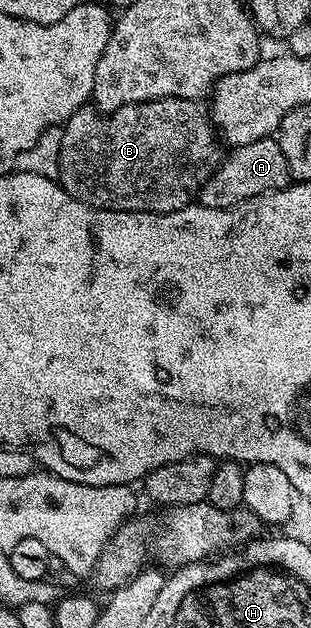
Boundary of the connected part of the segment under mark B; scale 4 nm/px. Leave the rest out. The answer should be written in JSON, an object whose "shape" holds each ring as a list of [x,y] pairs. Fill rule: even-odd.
{"shape":[[[160,98],[159,100],[145,100],[139,104],[125,104],[109,114],[103,114],[94,106],[77,108],[62,128],[62,141],[60,142],[60,158],[58,159],[58,175],[56,177],[69,196],[84,202],[89,208],[103,208],[109,212],[175,212],[195,203],[198,191],[208,182],[208,178],[218,165],[222,163],[224,155],[223,145],[220,143],[219,133],[216,131],[205,103],[198,100],[185,100],[184,98]]]}

